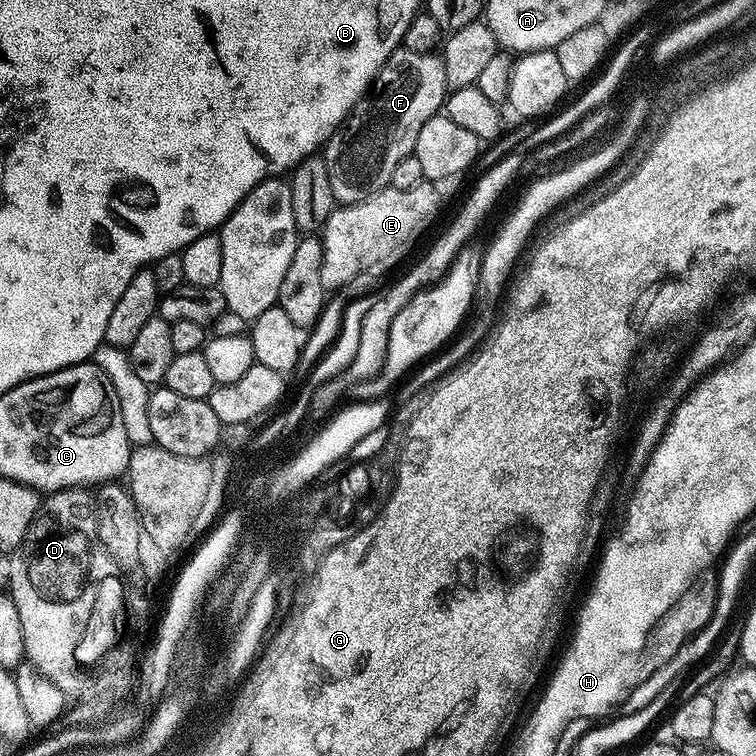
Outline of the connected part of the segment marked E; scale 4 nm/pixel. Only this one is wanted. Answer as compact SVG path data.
M432 182L410 186L410 190L389 186L356 204L333 208L322 229L322 286L325 293L336 292L358 274L366 271L384 274L387 268L394 267L435 222L440 212L440 192L436 188L439 187Z

